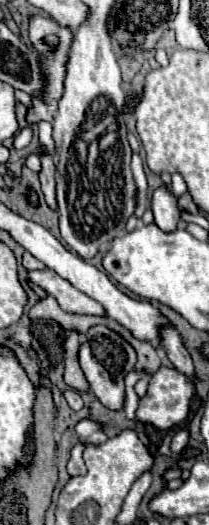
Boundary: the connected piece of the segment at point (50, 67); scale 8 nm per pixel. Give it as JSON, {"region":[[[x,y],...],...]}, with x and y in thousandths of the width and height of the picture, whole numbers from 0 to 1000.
{"region":[[[144,30],[134,46],[134,69],[163,103],[191,110],[191,133],[201,133],[201,175],[191,183],[153,183],[153,206],[124,213],[124,232],[144,240],[220,229],[249,232],[268,210],[278,210],[278,190],[306,175],[306,145],[316,145],[316,118],[335,103],[335,84],[344,84],[344,57],[325,50],[287,46],[211,46],[211,30]]]}

